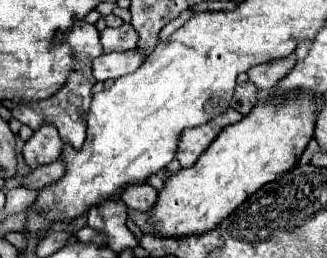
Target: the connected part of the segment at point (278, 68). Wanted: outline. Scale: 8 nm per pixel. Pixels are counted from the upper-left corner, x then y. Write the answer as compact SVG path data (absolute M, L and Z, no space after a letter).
M295 54L281 58L281 60L271 60L269 64L259 64L255 68L251 68L249 80L259 88L259 90L267 90L273 88L275 84L279 84L279 80L283 80L283 76L287 76L287 72L291 72L291 66L295 66L297 58Z

